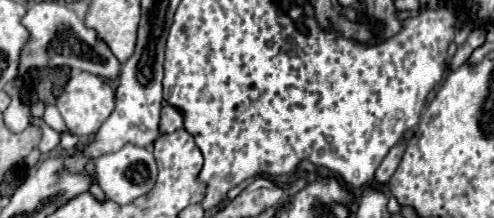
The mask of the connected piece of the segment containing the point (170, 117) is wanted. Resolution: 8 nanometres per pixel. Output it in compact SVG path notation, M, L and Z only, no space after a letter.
M174 105L162 107L162 119L160 119L160 131L162 133L174 133L176 129L184 127L184 113Z

